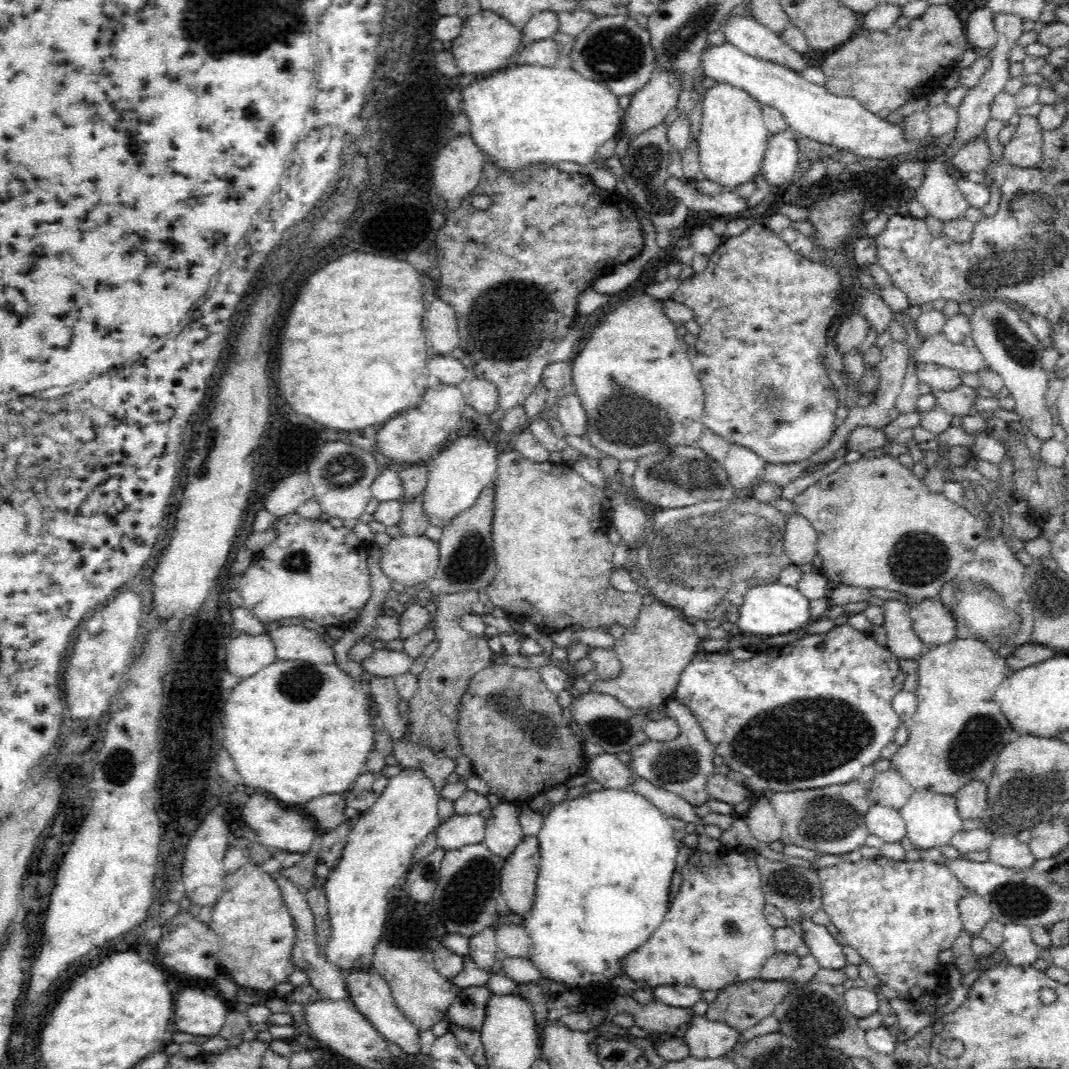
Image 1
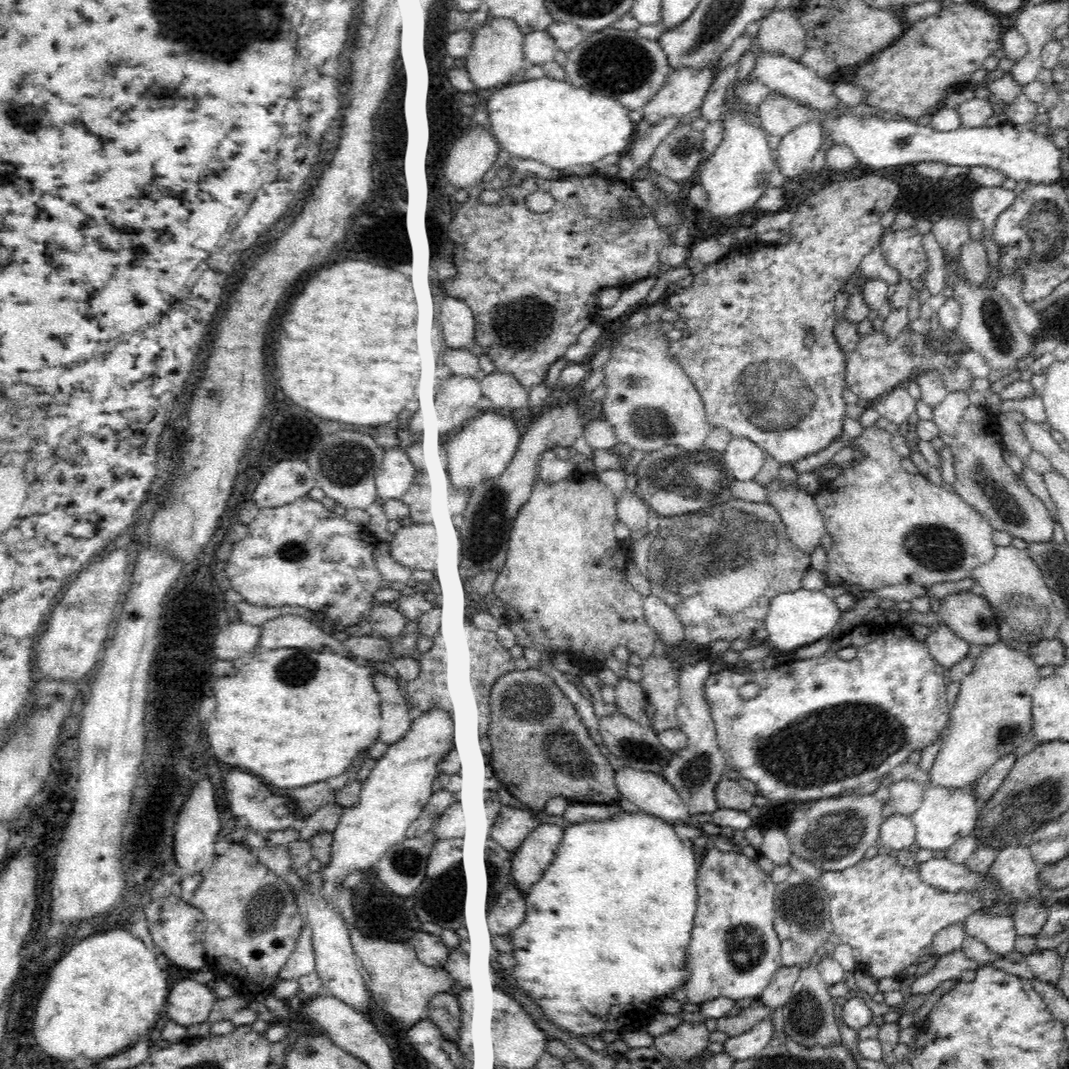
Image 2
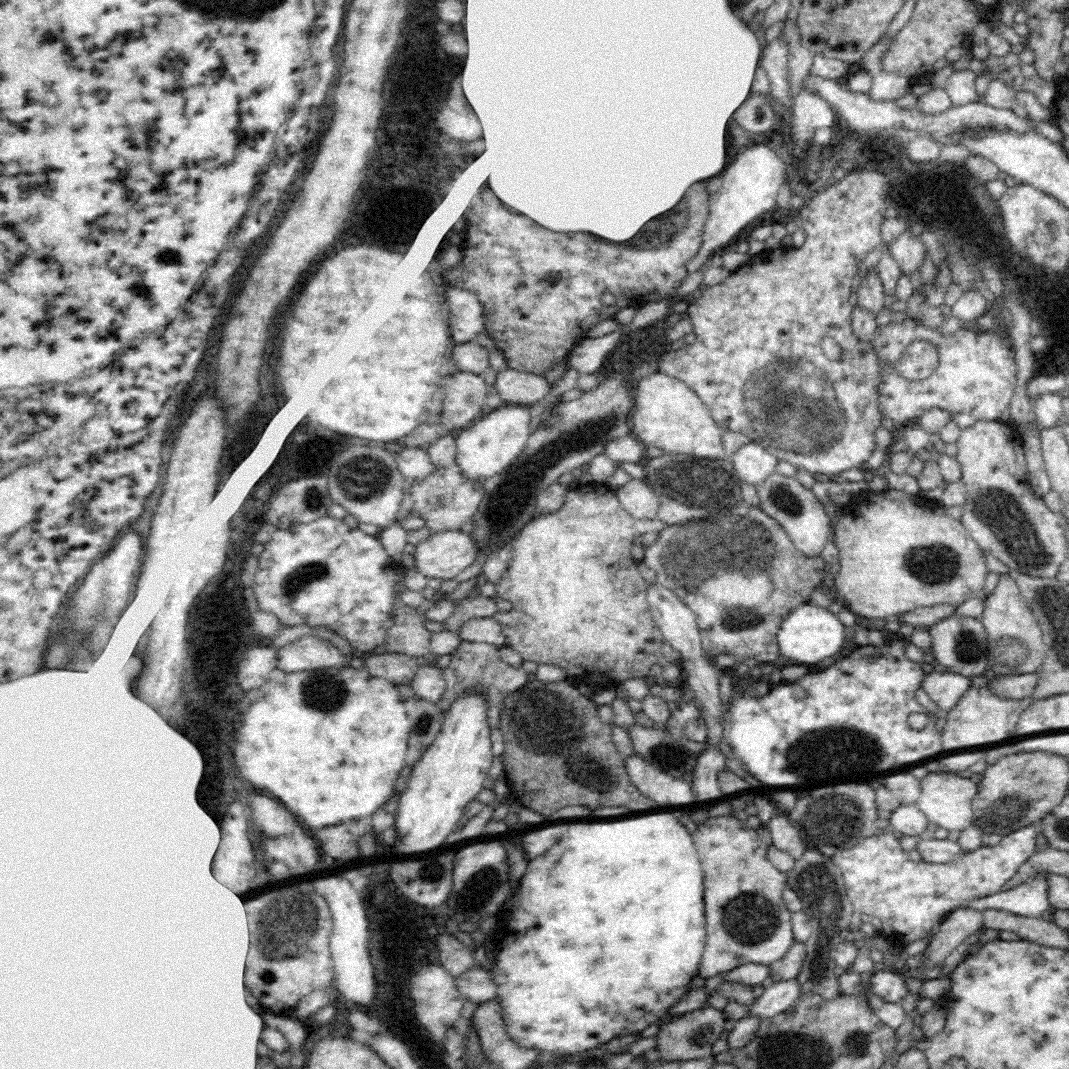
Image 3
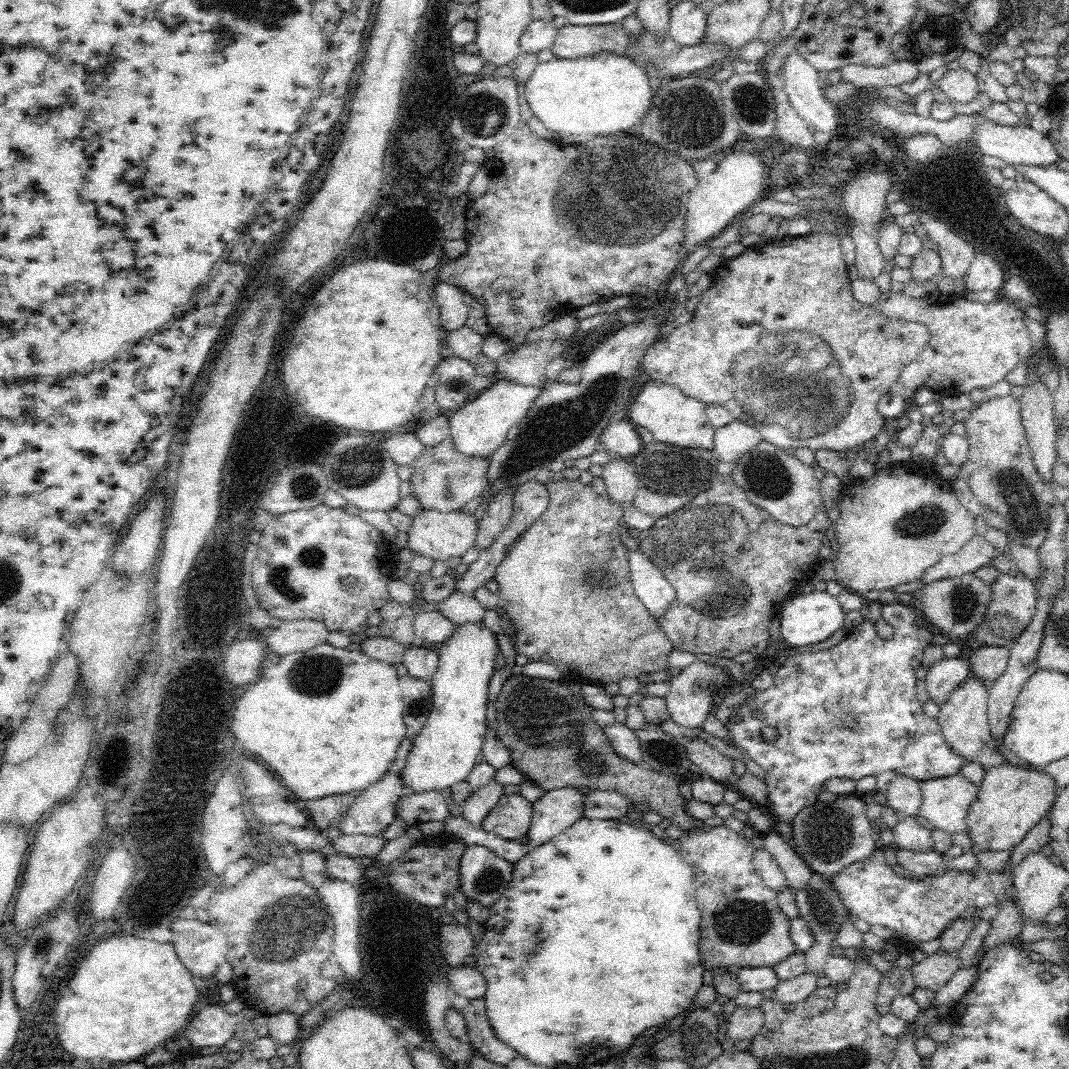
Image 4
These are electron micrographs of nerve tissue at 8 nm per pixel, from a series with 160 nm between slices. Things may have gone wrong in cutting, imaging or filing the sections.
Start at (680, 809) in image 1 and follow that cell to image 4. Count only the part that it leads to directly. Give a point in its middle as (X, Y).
(624, 741)

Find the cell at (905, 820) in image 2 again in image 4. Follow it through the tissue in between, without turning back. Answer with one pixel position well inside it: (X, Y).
(909, 835)

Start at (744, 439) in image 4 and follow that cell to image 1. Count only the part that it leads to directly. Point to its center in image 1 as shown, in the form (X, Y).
(742, 466)

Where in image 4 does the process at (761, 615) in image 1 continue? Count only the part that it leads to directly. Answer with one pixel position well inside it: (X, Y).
(806, 619)

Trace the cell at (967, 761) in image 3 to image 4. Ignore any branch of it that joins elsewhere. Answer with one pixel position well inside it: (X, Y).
(964, 719)

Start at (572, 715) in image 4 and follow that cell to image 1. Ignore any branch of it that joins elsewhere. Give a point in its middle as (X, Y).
(510, 725)

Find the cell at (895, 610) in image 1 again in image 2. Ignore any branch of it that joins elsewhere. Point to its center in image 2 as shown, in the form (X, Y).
(947, 647)

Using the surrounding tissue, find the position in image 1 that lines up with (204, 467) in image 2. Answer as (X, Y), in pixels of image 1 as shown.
(214, 480)

